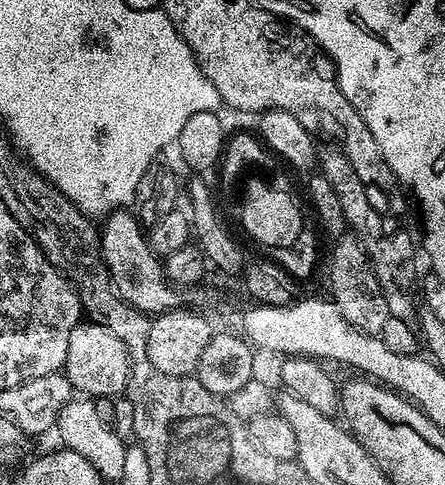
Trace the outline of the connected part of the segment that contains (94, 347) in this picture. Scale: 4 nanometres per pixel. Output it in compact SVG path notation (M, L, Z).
M81 323L69 335L69 351L65 355L62 372L67 374L72 390L87 399L109 397L112 399L126 394L131 378L131 360L125 343L109 331L109 327L94 323Z

